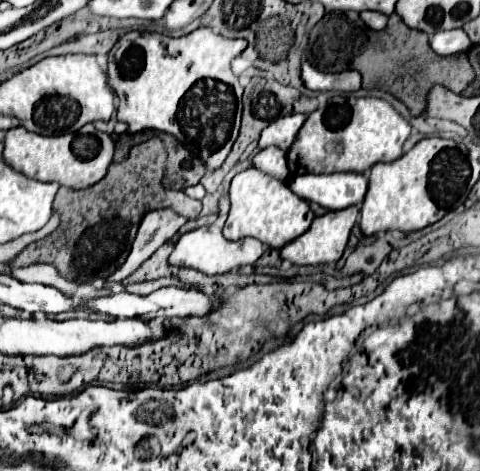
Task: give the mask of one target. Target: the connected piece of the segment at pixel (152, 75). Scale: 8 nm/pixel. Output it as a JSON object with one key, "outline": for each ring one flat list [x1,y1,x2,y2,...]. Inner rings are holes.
{"outline":[[199,27,185,37,153,37,143,31,131,31,109,51,109,85,119,97,117,117,129,125,129,133,143,129,165,131,199,155,207,171,219,167,229,155,241,127,243,85,231,71,231,61,247,47,245,39,227,39,215,35,209,27]]}

